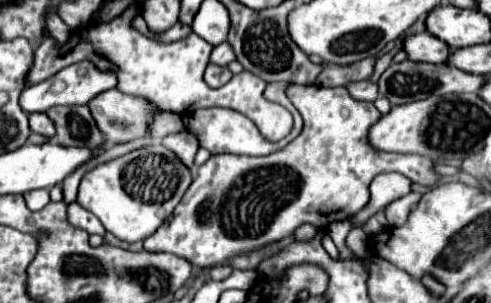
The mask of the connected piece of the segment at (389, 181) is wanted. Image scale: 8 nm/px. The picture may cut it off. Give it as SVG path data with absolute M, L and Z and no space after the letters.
M380 173L374 177L370 185L370 201L360 212L348 220L353 227L362 226L372 215L376 215L380 209L390 205L392 201L408 195L412 191L412 181L402 173Z

